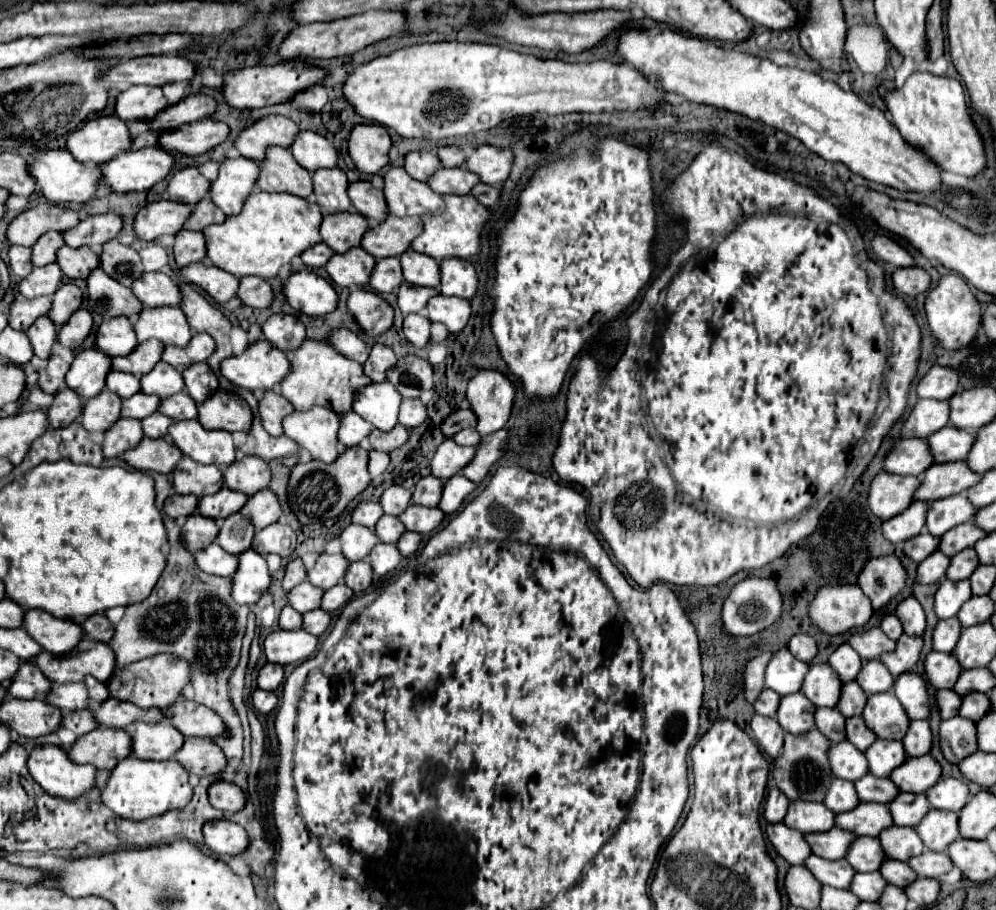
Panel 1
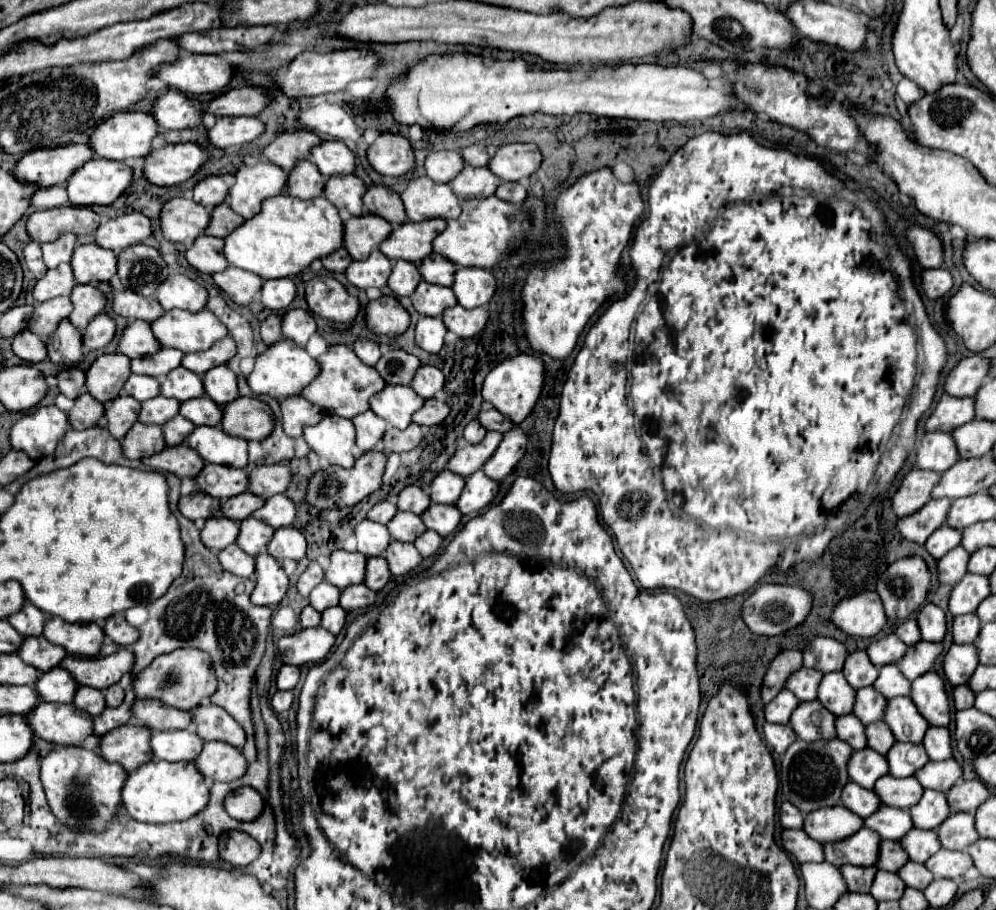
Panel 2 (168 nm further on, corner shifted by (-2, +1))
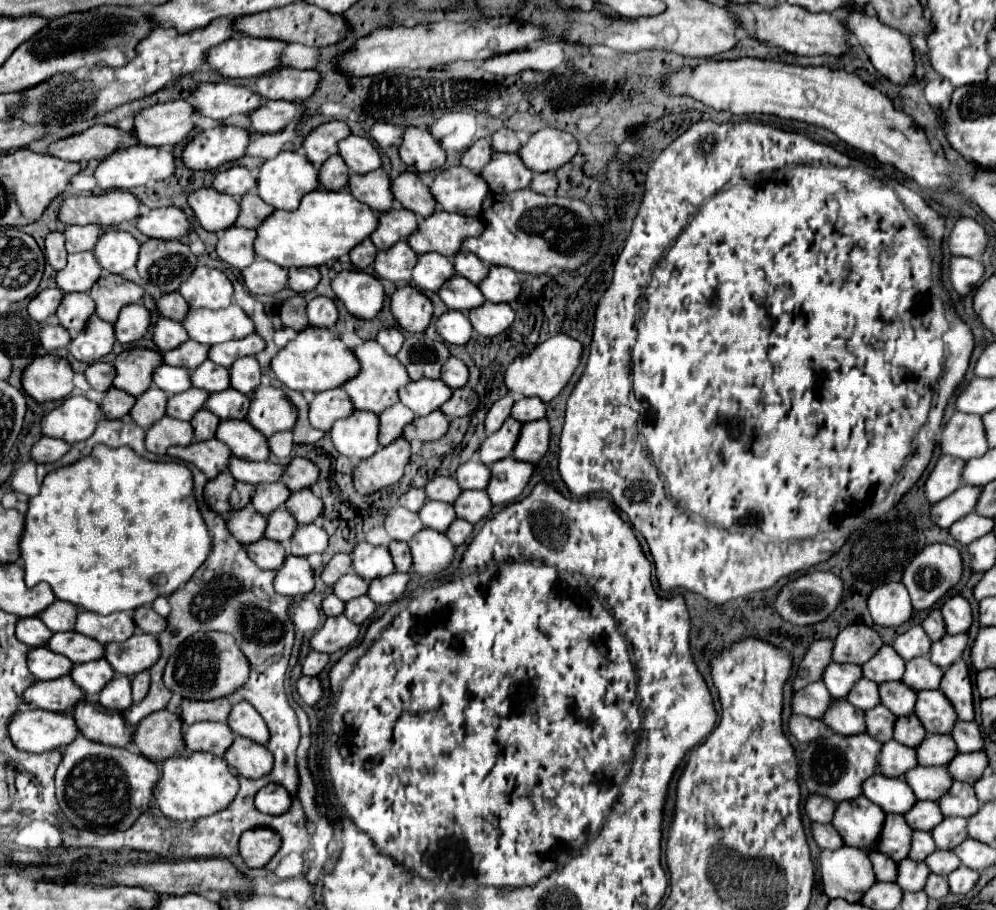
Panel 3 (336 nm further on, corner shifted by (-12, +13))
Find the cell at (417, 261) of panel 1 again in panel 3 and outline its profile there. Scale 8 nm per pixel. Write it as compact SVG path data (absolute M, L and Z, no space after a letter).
M460 250L454 256L454 268L460 276L468 278L474 284L480 284L480 280L484 280L484 276L488 276L488 264L484 264L476 254L472 252L464 252Z

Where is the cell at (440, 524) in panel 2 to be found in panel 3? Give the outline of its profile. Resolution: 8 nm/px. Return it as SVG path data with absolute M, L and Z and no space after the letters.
M464 490L454 502L454 508L456 508L458 518L464 518L476 524L490 514L492 502L488 500L488 494L482 490Z

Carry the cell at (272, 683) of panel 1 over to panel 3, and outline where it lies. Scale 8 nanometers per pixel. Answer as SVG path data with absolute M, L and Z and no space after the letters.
M310 652L302 664L302 672L308 674L308 676L318 676L326 664L330 662L330 654L320 654L320 652Z

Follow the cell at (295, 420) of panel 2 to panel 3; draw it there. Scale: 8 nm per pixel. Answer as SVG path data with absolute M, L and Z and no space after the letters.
M342 388L318 392L310 402L310 424L328 432L336 420L352 416L354 410L352 400L348 400L348 394Z

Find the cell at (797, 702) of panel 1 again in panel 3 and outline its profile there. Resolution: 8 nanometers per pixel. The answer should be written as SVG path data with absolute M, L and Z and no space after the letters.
M836 700L826 712L824 724L842 736L864 734L864 712L848 704L848 700Z

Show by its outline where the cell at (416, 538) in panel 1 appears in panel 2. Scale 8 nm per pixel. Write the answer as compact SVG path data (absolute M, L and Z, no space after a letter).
M426 530L424 536L418 536L418 540L414 540L414 546L418 546L418 552L422 558L434 556L438 552L440 544L442 544L442 538L434 530Z

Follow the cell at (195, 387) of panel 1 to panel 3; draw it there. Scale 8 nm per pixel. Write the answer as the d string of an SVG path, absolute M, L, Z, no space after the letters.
M244 356L236 360L234 366L230 368L232 388L242 394L252 394L260 384L260 376L262 376L262 370L254 356Z

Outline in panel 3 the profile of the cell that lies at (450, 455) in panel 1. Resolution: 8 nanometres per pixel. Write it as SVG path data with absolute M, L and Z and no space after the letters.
M508 418L498 432L486 438L486 442L480 446L478 456L486 466L492 466L496 460L508 458L512 454L512 448L516 446L516 440L520 436L522 424L514 418Z

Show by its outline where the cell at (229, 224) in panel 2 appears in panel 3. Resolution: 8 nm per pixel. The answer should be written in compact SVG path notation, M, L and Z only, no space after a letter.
M250 190L240 202L240 218L236 226L258 228L264 222L264 218L268 218L272 212L274 208L270 204L264 204L264 200L260 200L256 190Z

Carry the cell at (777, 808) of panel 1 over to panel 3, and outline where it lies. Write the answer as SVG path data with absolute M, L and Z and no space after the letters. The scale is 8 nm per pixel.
M810 796L806 802L806 812L808 812L810 820L828 824L828 822L832 822L832 816L836 812L836 802L828 800L826 796Z

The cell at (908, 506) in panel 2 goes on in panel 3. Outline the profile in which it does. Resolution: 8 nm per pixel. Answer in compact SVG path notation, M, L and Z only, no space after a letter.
M942 456L932 470L930 478L926 480L926 498L928 502L936 504L938 500L948 498L952 492L956 492L962 486L960 472L964 470L966 460L954 458L954 456Z

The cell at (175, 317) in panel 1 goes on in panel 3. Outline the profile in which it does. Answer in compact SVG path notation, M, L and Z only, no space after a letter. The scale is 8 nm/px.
M230 304L224 310L190 310L182 326L192 340L208 346L240 340L256 332L250 316L238 304Z

